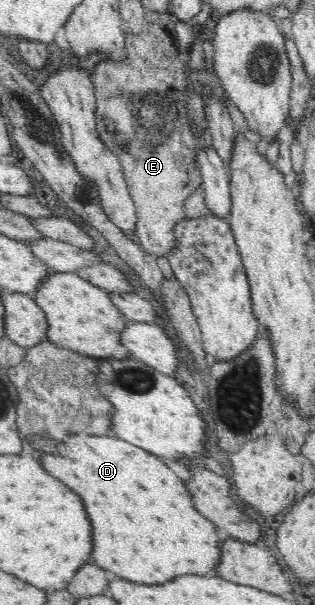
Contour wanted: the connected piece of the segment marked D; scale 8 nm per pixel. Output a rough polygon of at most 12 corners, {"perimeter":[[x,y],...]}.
{"perimeter":[[116,436],[42,468],[82,498],[110,576],[214,574],[221,532],[180,476]]}

